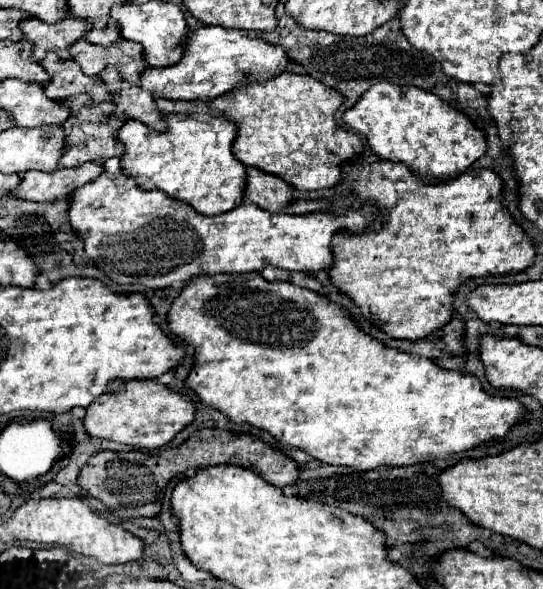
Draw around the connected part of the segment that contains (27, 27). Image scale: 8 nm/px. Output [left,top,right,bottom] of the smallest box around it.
[20,17,90,61]

